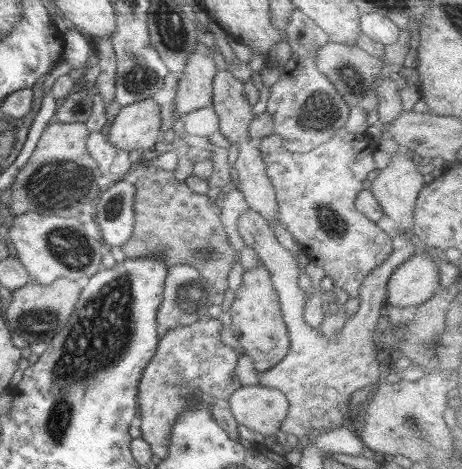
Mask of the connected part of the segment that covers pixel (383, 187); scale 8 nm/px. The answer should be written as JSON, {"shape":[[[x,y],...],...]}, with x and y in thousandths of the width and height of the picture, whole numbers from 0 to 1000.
{"shape":[[[870,320],[868,326],[853,330],[846,345],[833,358],[823,360],[823,369],[805,388],[807,394],[799,405],[814,420],[831,456],[851,469],[855,490],[890,503],[898,431],[920,390],[918,373],[892,345],[887,326]]]}

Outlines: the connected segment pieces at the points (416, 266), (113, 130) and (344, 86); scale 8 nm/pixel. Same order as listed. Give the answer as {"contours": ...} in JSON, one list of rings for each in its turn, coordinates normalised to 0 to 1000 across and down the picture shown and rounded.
{"contours":[[[[900,539],[844,588],[838,655],[892,663],[924,644],[950,616],[952,580],[924,539]]],[[[329,209],[262,228],[245,260],[227,275],[229,296],[253,316],[275,320],[331,318],[351,294],[346,279],[348,226]]],[[[710,87],[688,102],[682,132],[688,151],[706,160],[706,168],[723,181],[732,200],[753,220],[755,228],[784,228],[797,243],[818,226],[818,207],[812,194],[812,175],[818,162],[829,160],[823,126],[805,113],[792,113],[775,96],[747,96],[723,87]]]]}

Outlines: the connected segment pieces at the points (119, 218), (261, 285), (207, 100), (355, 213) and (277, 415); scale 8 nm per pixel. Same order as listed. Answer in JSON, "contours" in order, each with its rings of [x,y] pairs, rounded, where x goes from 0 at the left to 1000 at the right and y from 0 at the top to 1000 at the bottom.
{"contours":[[[[271,380],[221,403],[221,418],[203,441],[203,454],[206,473],[216,482],[221,510],[234,527],[264,527],[286,503],[294,403]]],[[[563,565],[537,576],[526,588],[524,608],[509,620],[511,635],[498,652],[502,687],[494,708],[506,714],[530,757],[545,765],[552,787],[565,795],[587,787],[623,755],[628,721],[608,667],[604,633],[576,571]]],[[[424,92],[422,109],[405,124],[398,154],[385,162],[385,183],[374,230],[383,252],[431,230],[461,222],[461,173],[470,141],[457,104]]],[[[740,271],[710,303],[690,307],[660,326],[619,320],[610,296],[597,284],[565,294],[554,311],[565,324],[567,341],[576,352],[576,371],[595,405],[604,469],[636,505],[649,525],[649,535],[688,569],[699,571],[706,588],[721,597],[725,620],[740,633],[775,638],[779,612],[792,588],[805,576],[814,576],[851,535],[848,505],[768,441],[775,412],[786,403],[784,388],[801,367],[816,360],[807,330],[816,309],[818,303],[803,296],[794,281],[762,286]]],[[[563,819],[513,827],[496,849],[496,857],[502,887],[515,904],[528,904],[528,908],[541,913],[561,936],[597,925],[626,878],[621,844],[608,832]]]]}

